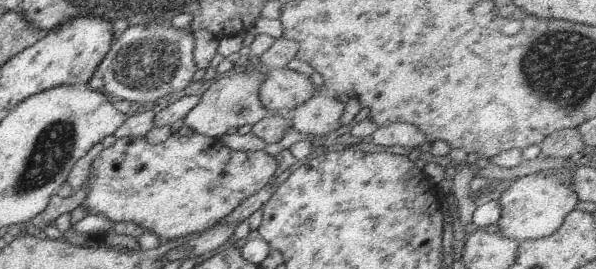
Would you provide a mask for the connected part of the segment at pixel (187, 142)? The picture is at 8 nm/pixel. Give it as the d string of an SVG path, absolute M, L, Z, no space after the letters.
M198 131L191 135L173 133L162 143L150 143L143 137L124 137L117 139L114 145L104 147L94 159L90 177L85 183L88 193L81 205L88 213L102 215L113 224L132 221L145 231L156 233L164 243L169 238L178 239L209 230L245 199L264 189L273 179L277 168L276 159L264 150L234 151L228 149L220 139L209 138Z

